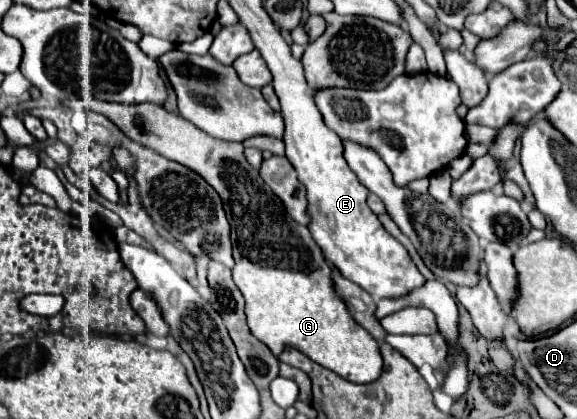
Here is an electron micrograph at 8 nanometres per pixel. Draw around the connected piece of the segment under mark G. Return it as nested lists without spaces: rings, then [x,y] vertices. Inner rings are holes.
[[[286,219],[278,223],[278,227],[262,227],[262,237],[246,237],[244,243],[250,249],[236,249],[234,251],[234,269],[232,277],[236,287],[242,291],[246,299],[246,317],[248,327],[266,347],[270,347],[272,355],[280,355],[286,345],[302,351],[318,365],[340,373],[344,379],[352,383],[372,383],[382,373],[382,357],[378,349],[378,341],[362,329],[346,311],[346,305],[336,297],[330,279],[330,265],[322,257],[320,247],[314,243],[308,227],[292,223]]]

